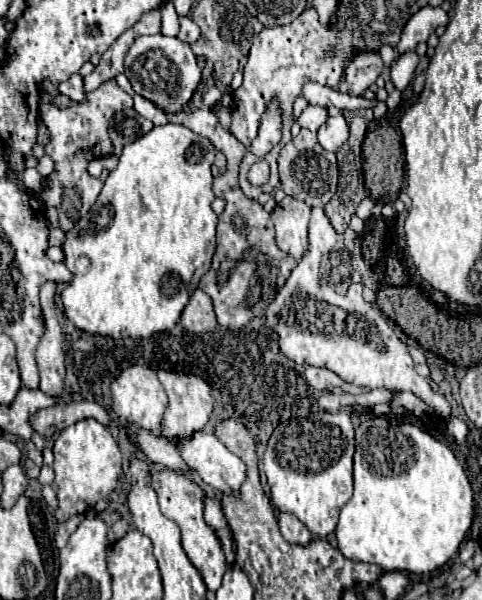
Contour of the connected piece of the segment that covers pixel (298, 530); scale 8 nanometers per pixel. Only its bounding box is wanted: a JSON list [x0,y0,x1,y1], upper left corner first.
[278,512,312,544]

